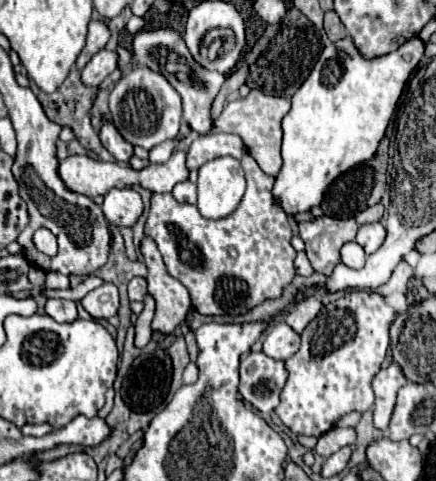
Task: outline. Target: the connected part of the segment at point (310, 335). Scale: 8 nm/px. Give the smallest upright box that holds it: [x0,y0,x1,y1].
[276,290,396,438]

